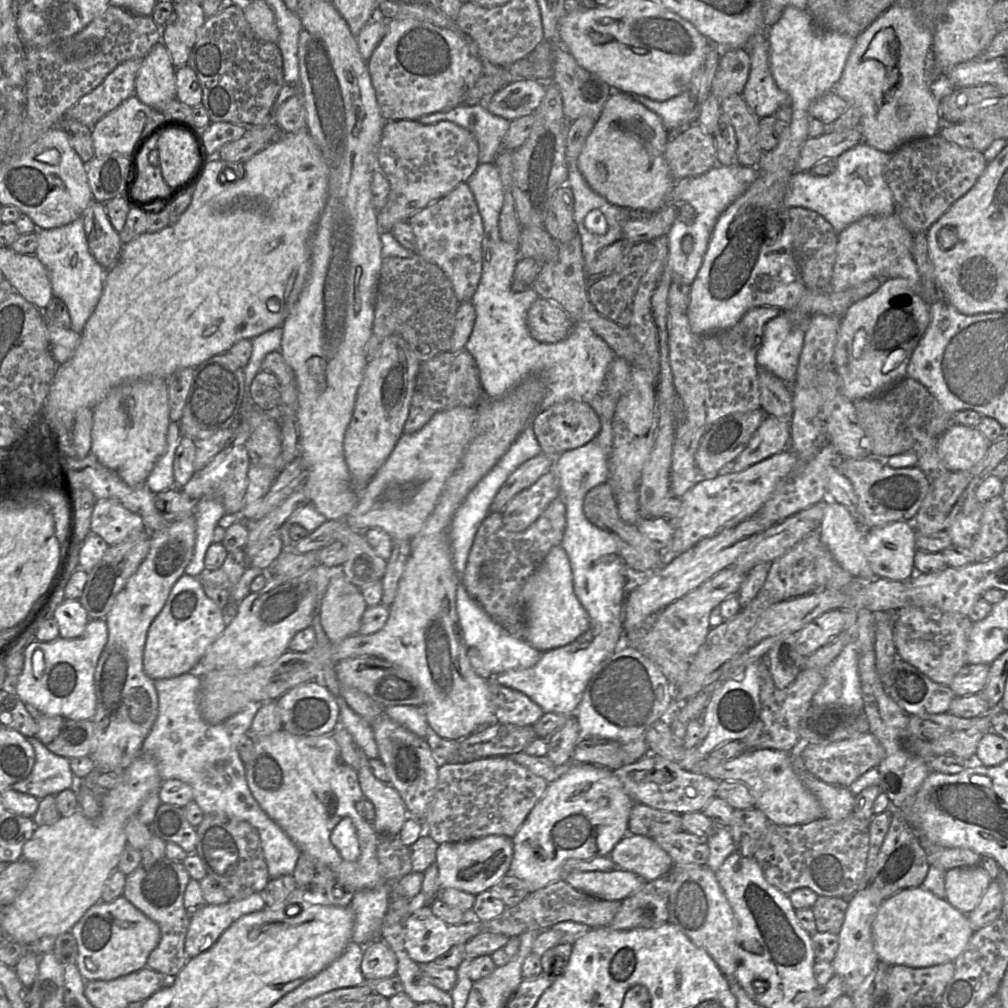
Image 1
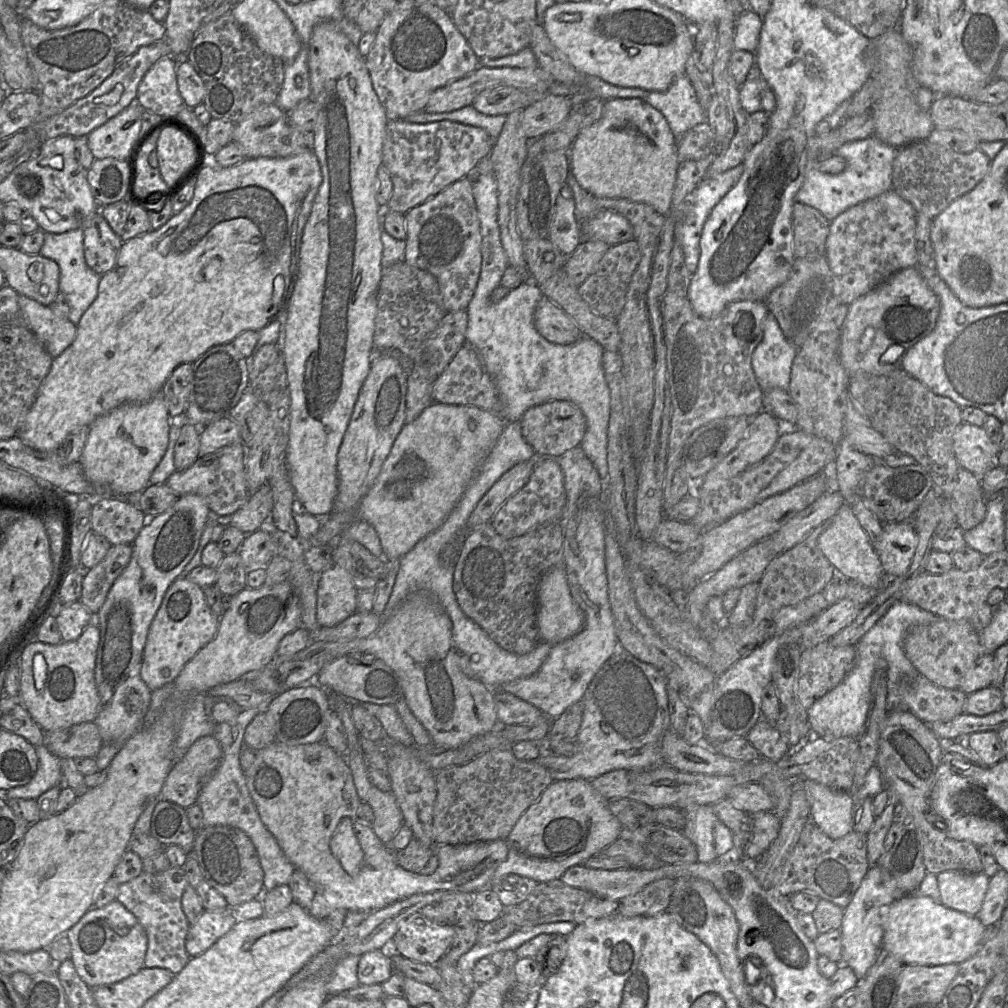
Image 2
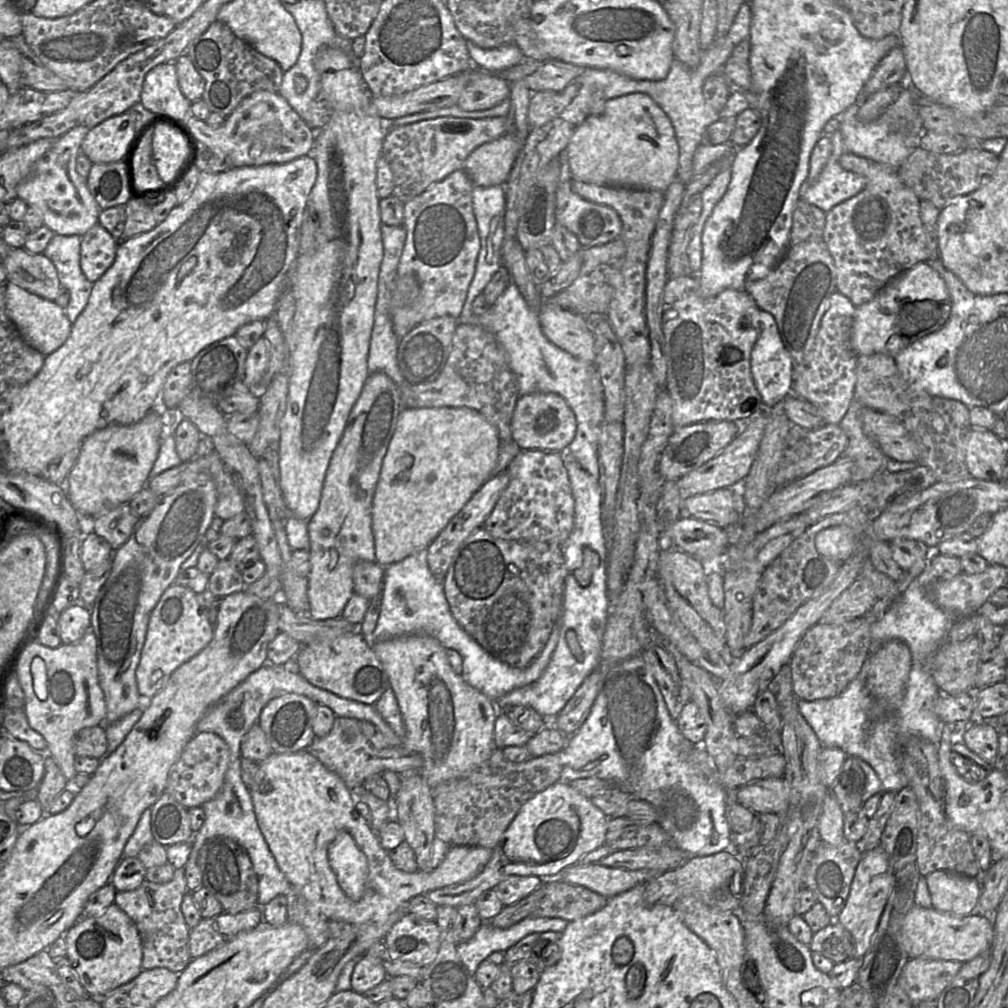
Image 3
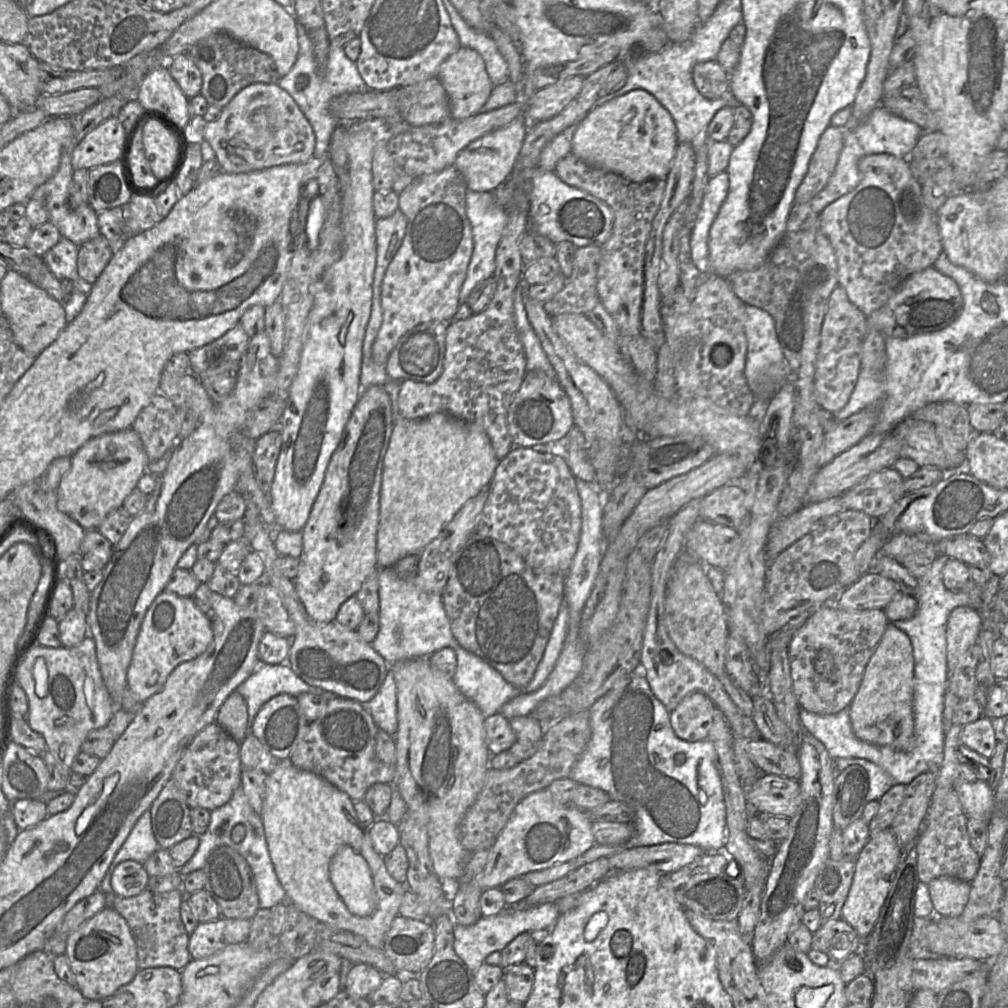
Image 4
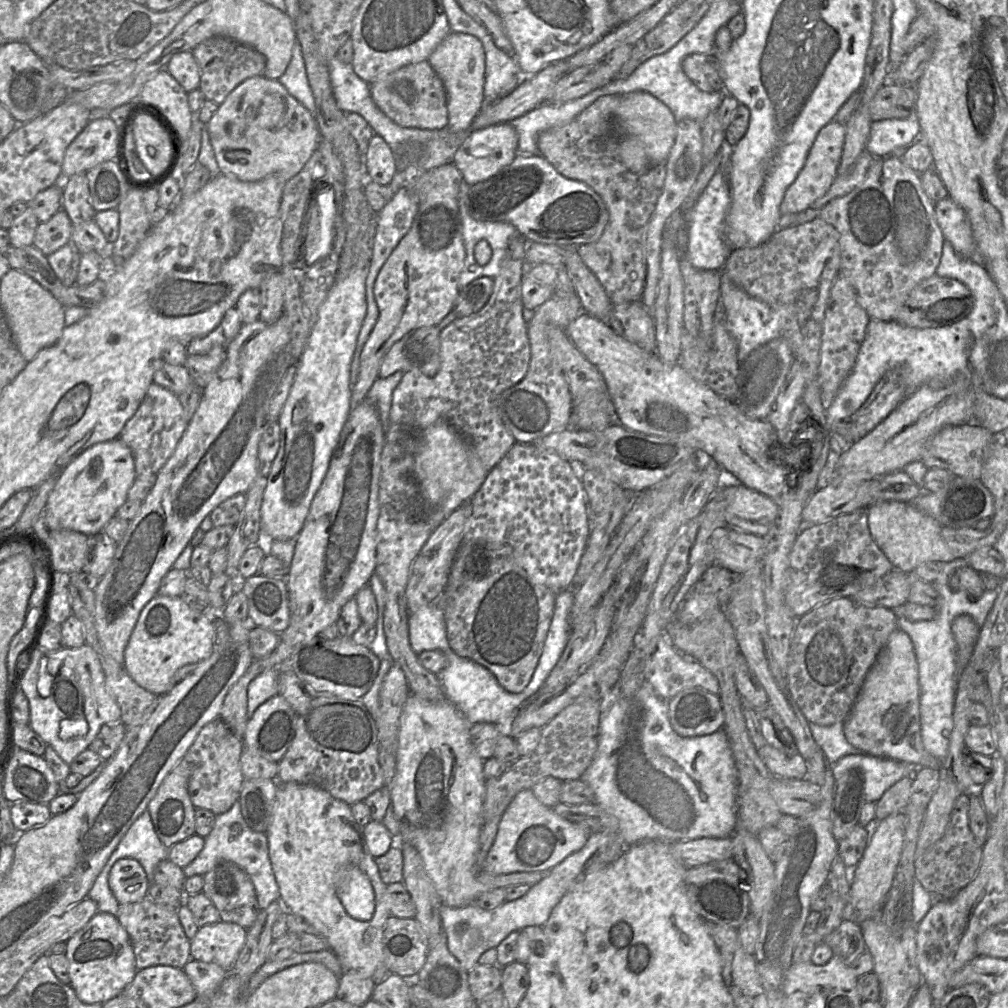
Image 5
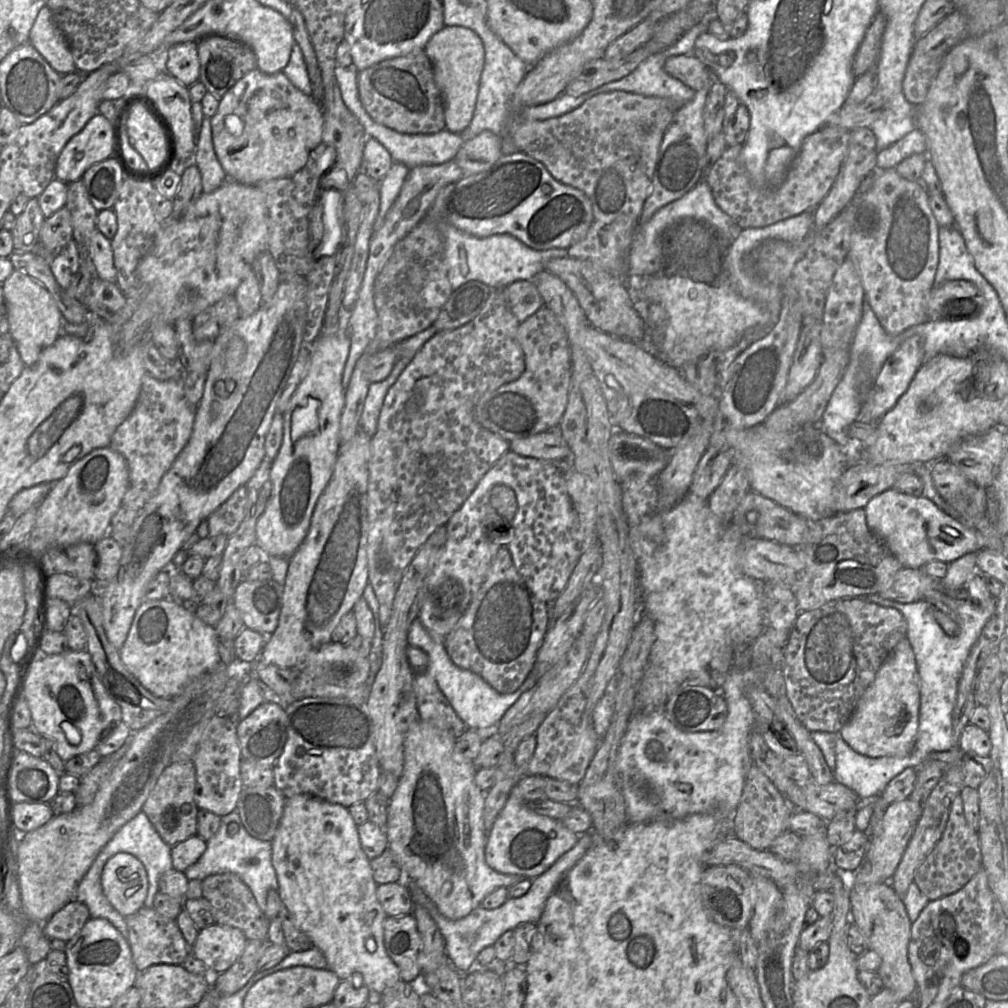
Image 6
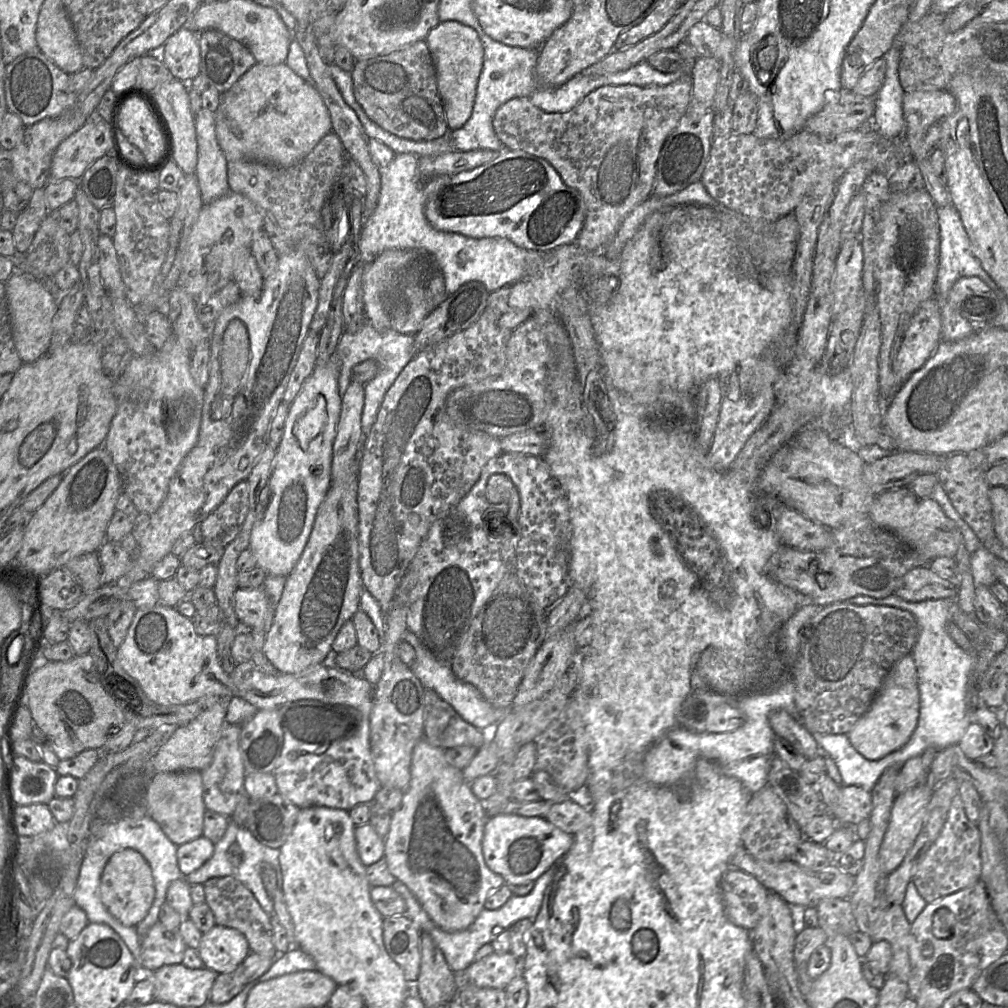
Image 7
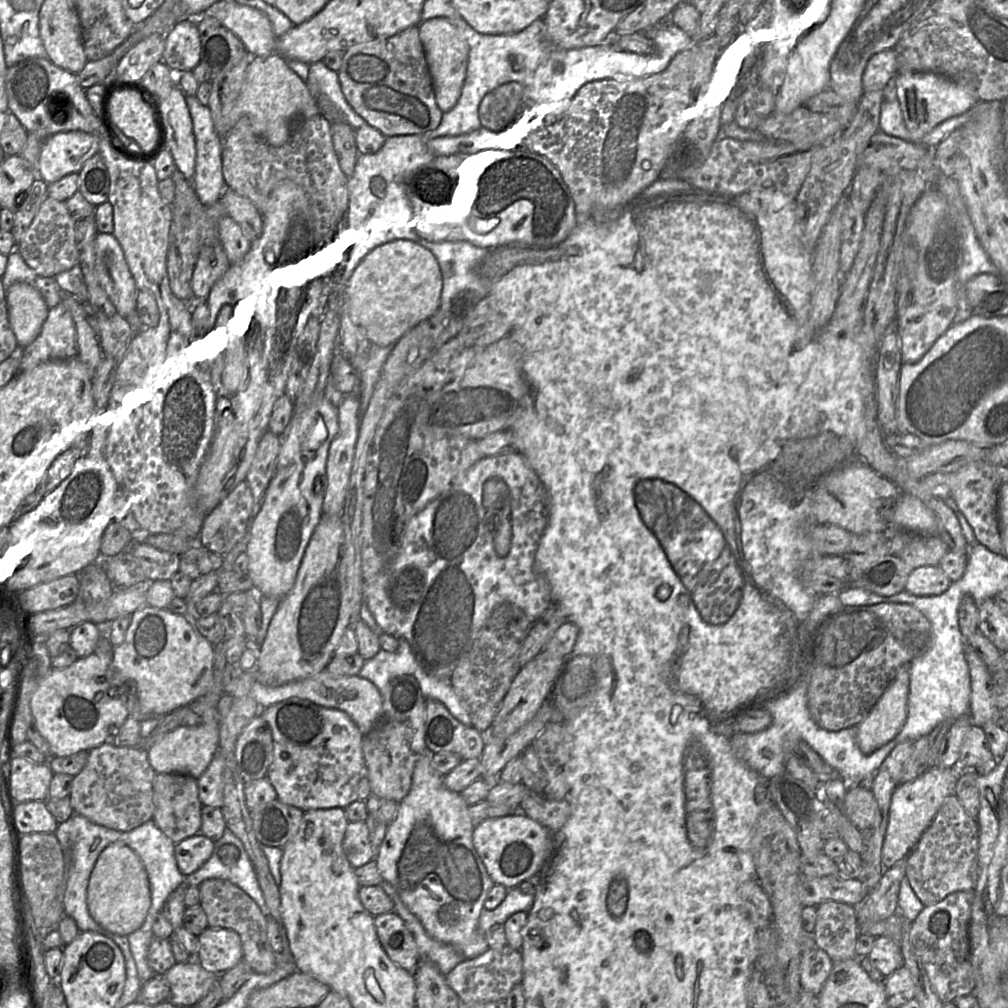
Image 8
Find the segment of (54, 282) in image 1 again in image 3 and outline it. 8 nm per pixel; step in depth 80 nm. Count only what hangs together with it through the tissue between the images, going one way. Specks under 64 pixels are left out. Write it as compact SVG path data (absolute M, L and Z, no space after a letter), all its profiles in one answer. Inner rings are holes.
M54 234L42 252L53 262L60 286L70 293L65 313L71 323L76 321L87 305L93 287L80 267L81 241L82 237L78 235Z

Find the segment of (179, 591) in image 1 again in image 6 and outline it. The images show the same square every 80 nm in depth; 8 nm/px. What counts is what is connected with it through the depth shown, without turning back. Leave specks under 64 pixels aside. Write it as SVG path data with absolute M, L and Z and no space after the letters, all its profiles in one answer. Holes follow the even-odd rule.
M172 598L143 602L137 609L129 633L127 635L127 638L122 648L119 650L120 658L123 664L125 665L125 667L127 668L127 670L131 674L133 674L138 679L138 681L153 695L168 700L172 700L174 697L181 694L184 688L186 687L186 685L194 678L199 677L208 671L213 671L221 660L217 646L216 628L204 623L195 614L186 610L181 604L181 602L183 601L176 601Z

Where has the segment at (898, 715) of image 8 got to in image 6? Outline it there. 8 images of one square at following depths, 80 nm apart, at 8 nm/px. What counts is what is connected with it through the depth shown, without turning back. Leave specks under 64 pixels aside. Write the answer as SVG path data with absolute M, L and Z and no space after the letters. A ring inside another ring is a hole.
M907 637L901 639L883 662L873 682L859 698L848 721L840 729L840 736L857 753L871 758L905 757L913 749L918 733L920 680L914 652Z

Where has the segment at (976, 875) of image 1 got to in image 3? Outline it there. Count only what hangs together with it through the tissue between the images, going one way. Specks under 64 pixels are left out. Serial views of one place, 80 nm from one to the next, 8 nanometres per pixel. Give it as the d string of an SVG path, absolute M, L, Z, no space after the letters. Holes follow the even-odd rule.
M943 870L926 877L933 908L956 916L977 912L982 891L979 877L968 877Z

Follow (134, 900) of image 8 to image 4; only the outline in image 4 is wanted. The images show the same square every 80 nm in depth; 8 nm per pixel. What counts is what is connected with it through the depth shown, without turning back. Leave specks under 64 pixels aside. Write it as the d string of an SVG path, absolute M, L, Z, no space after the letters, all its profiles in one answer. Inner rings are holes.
M125 860L117 865L111 878L111 888L118 897L129 898L139 895L148 886L144 866L133 860Z

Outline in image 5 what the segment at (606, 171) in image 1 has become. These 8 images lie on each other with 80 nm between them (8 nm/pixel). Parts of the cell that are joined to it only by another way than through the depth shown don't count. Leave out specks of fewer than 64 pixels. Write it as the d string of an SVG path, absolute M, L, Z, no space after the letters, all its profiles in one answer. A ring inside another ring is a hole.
M635 91L621 96L615 118L620 126L619 159L630 171L643 173L666 161L677 134L677 121L666 105L648 92Z

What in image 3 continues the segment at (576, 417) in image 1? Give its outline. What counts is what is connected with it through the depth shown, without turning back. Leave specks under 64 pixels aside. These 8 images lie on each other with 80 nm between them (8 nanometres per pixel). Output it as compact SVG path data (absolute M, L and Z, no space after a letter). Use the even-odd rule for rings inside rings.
M555 393L519 396L511 420L511 437L522 449L564 452L573 441L577 422L566 400Z

